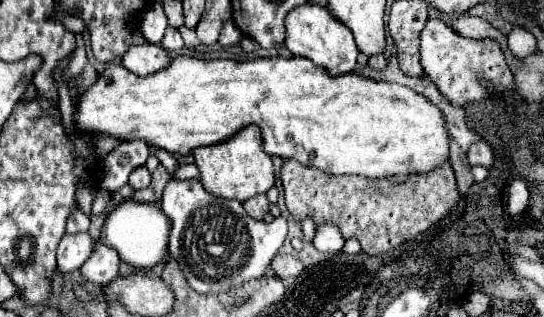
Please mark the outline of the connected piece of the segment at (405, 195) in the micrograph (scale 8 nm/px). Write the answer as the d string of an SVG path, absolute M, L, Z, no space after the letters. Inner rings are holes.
M285 160L281 168L281 180L285 188L285 204L295 222L303 222L305 218L311 218L315 226L321 224L335 224L343 238L357 238L361 242L361 248L365 254L385 254L389 250L399 248L407 240L415 240L419 234L427 232L429 228L437 226L461 200L453 168L443 164L435 172L429 172L427 176L391 176L391 178L363 178L363 176L333 176L319 172L317 168L303 168L295 160Z

